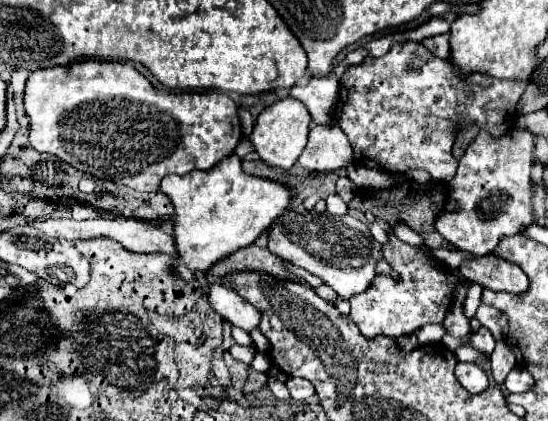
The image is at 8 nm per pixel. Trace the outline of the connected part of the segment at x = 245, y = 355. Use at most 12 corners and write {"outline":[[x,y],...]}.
{"outline":[[238,344],[229,350],[231,356],[251,366],[256,347]]}

